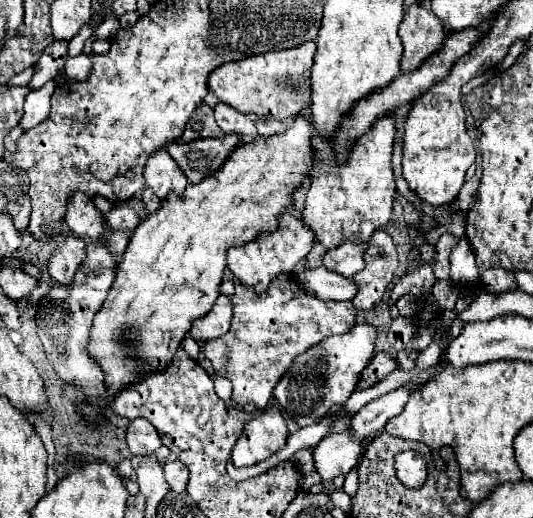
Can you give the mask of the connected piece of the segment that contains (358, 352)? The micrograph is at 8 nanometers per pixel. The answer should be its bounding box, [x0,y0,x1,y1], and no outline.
[274,324,376,426]

